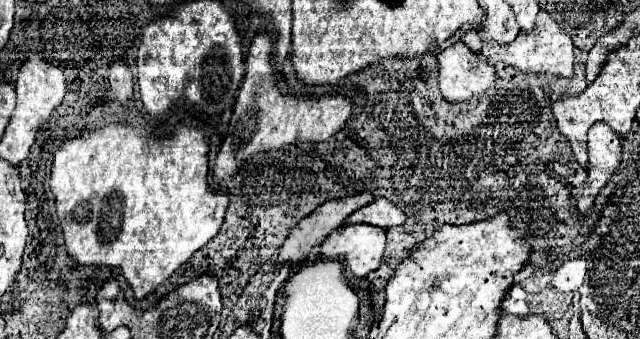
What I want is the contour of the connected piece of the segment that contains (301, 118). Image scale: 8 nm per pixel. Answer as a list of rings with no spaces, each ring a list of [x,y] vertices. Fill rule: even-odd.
[[[260,31],[246,59],[244,85],[238,91],[234,115],[230,119],[228,137],[222,143],[222,149],[216,157],[214,177],[234,175],[242,163],[260,151],[280,149],[284,143],[294,141],[326,141],[344,127],[344,121],[352,115],[352,103],[342,95],[330,95],[320,99],[296,99],[280,93],[276,81],[276,69],[272,65],[272,37],[266,31]]]

